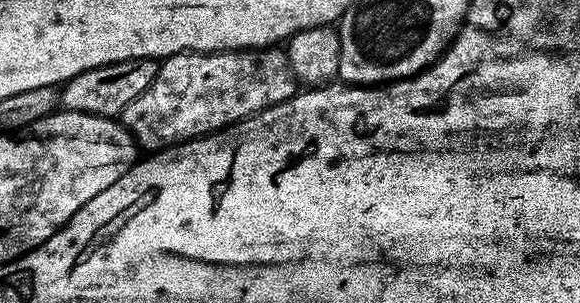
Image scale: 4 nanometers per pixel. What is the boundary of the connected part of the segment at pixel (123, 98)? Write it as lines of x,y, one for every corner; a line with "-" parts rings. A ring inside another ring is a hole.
141,57
140,59
124,59
120,63
108,63
104,67
86,69
60,89
60,105
67,113
87,113
101,117
117,118
132,103
152,87
152,79
156,79
160,61
157,57

